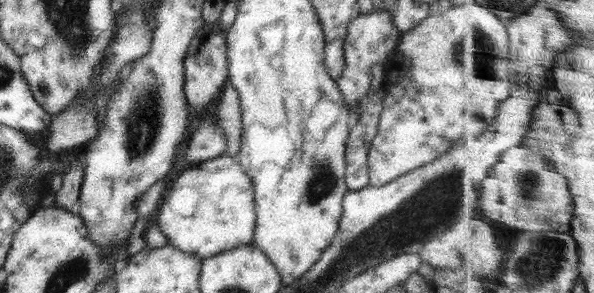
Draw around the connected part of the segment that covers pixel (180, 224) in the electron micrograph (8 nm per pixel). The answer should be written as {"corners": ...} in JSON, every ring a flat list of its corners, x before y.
{"corners":[[226,153,194,164,183,171,166,189,157,215,151,223,167,235,168,243,181,250,208,258,212,255,251,243,255,233,256,213,251,178,235,157]]}

